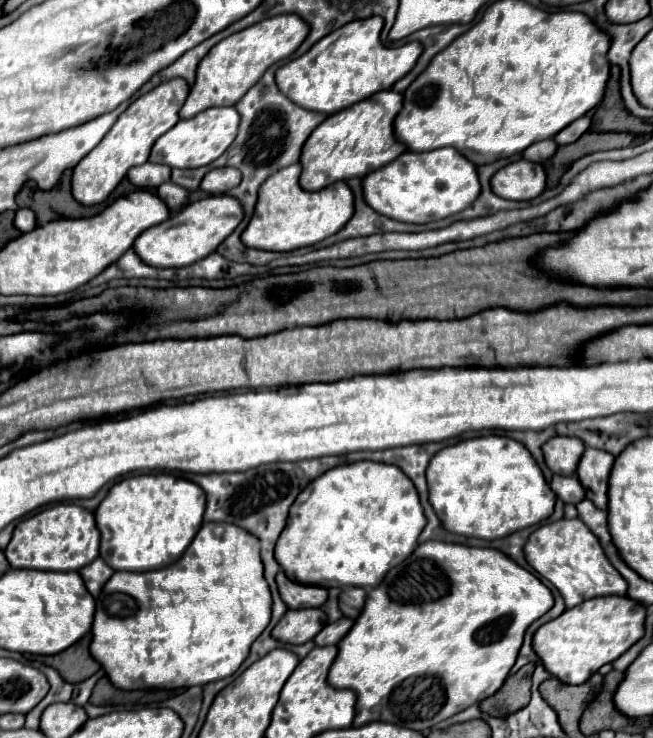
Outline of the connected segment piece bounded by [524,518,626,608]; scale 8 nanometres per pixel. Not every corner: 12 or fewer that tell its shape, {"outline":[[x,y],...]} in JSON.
{"outline":[[578,518],[536,528],[526,562],[566,608],[622,596],[612,568]]}

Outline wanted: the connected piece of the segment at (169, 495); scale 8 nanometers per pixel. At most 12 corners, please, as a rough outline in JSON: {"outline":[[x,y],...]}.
{"outline":[[170,474],[110,488],[94,512],[114,570],[174,564],[206,494]]}

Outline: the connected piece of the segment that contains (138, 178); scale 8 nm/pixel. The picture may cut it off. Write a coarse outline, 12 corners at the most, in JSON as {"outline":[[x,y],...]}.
{"outline":[[148,162],[126,176],[138,188],[170,180],[166,164]]}

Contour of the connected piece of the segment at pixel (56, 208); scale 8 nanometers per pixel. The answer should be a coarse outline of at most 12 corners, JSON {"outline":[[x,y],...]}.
{"outline":[[70,172],[58,186],[38,190],[30,182],[16,196],[36,222],[98,214],[104,204],[82,206],[70,194]]}

